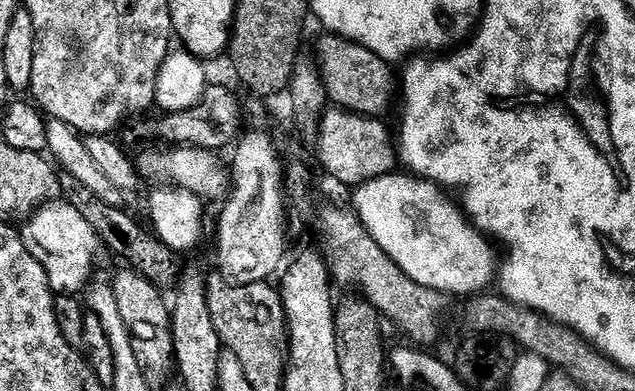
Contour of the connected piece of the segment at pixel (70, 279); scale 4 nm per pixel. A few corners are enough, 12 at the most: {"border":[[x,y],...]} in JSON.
{"border":[[68,201],[21,229],[54,294],[90,282],[97,233]]}

